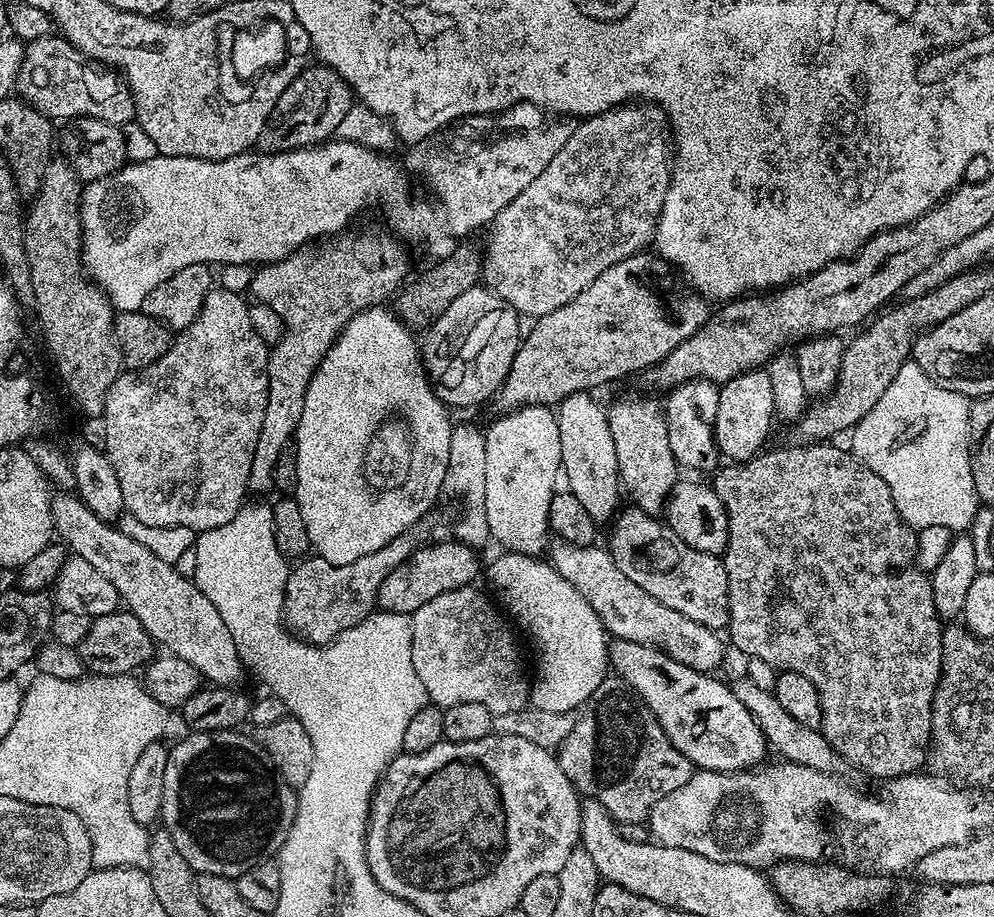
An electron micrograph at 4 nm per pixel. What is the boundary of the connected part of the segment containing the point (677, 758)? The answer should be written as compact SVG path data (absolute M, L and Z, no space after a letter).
M605 678L594 690L592 699L577 715L574 730L560 743L558 759L577 792L597 800L620 826L643 825L652 807L666 794L686 786L694 771L686 754L673 746L643 700L616 678Z

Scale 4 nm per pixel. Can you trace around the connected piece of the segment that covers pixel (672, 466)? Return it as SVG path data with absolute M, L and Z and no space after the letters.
M624 396L612 405L608 404L606 411L623 491L632 495L631 503L635 507L641 508L648 516L659 517L665 511L668 495L678 482L678 465L674 450L670 450L670 434L666 434L661 401L651 400L648 396Z

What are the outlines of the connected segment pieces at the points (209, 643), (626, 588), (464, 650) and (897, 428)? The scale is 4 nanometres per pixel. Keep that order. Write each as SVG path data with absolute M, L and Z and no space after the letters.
M75 494L53 495L52 526L71 555L86 558L98 574L110 578L123 607L142 622L146 634L150 634L159 647L161 644L165 653L190 662L209 685L216 686L218 681L228 680L228 668L232 668L228 660L232 660L232 656L240 657L230 638L230 630L226 630L226 622L222 622L218 610L214 610L214 602L199 592L195 583L181 574L179 567L167 564L120 532L119 527L101 520Z
M556 538L546 549L547 559L554 570L590 602L590 606L600 615L605 629L615 639L633 640L639 644L651 644L675 658L680 664L690 666L699 672L715 673L716 667L724 660L724 644L720 641L721 633L714 628L698 626L698 622L690 622L686 614L678 614L678 610L670 610L670 606L662 606L658 598L650 598L642 586L634 586L622 570L614 562L611 551L607 547L583 546L571 544Z
M476 586L467 588L459 588L458 590L450 590L446 594L438 594L438 598L434 598L431 602L426 602L426 606L418 606L418 610L411 613L412 617L412 661L414 662L414 674L418 674L418 682L422 682L422 686L426 690L429 701L435 707L443 710L454 706L458 702L482 702L482 706L486 706L486 710L492 712L493 717L498 714L510 714L522 710L530 700L530 676L524 673L524 660L520 657L520 648L516 645L516 636L512 633L513 625L502 615L501 609L487 595L476 589Z
M909 362L902 366L902 370L898 370L898 374L894 378L894 382L890 382L890 386L886 386L886 394L882 394L882 398L878 398L878 402L874 402L874 410L870 410L870 414L866 414L866 418L862 418L856 427L851 429L852 445L850 451L857 460L861 460L867 468L874 470L874 474L878 474L878 478L882 478L882 482L886 482L886 486L890 486L890 494L894 498L894 506L898 510L901 520L913 530L923 530L926 528L951 528L959 530L959 528L968 528L972 524L972 519L976 516L976 508L978 509L978 501L976 499L976 491L974 490L974 474L972 473L972 450L968 435L970 434L970 400L969 397L963 396L959 390L952 386L945 386L943 383L937 382L931 376L925 374L922 366L918 366L914 362Z

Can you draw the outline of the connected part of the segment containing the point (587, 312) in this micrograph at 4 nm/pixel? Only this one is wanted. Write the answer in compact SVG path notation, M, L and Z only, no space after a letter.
M648 254L626 258L598 274L578 298L539 317L521 339L504 384L494 397L499 411L515 412L529 404L557 406L572 394L591 393L594 388L612 384L623 376L643 374L707 324L709 301L695 294L685 298L684 317L680 321L668 317L659 294L640 281L651 264Z

